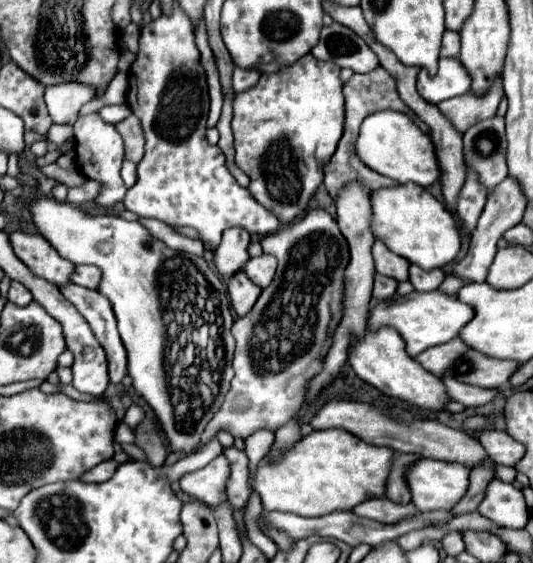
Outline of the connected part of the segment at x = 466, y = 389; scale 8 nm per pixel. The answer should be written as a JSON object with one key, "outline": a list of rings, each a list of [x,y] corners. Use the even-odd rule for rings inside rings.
{"outline":[[[443,377],[443,383],[447,387],[447,393],[453,401],[463,403],[465,407],[483,407],[495,399],[499,389],[483,389],[483,387],[473,387],[465,385],[459,381],[453,381],[451,377]]]}

